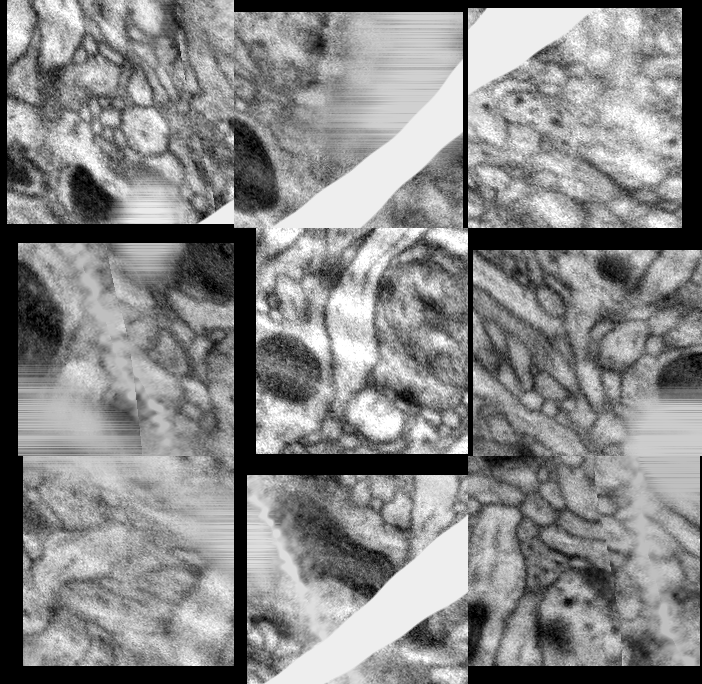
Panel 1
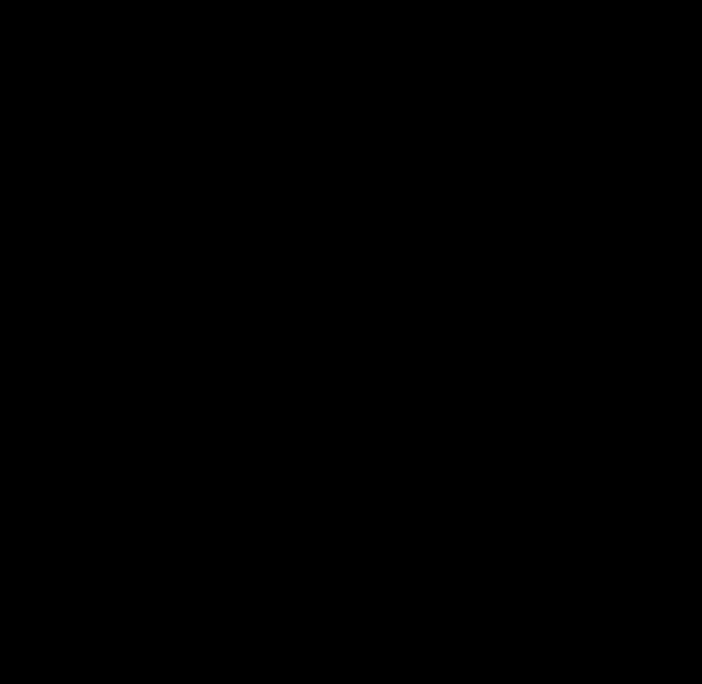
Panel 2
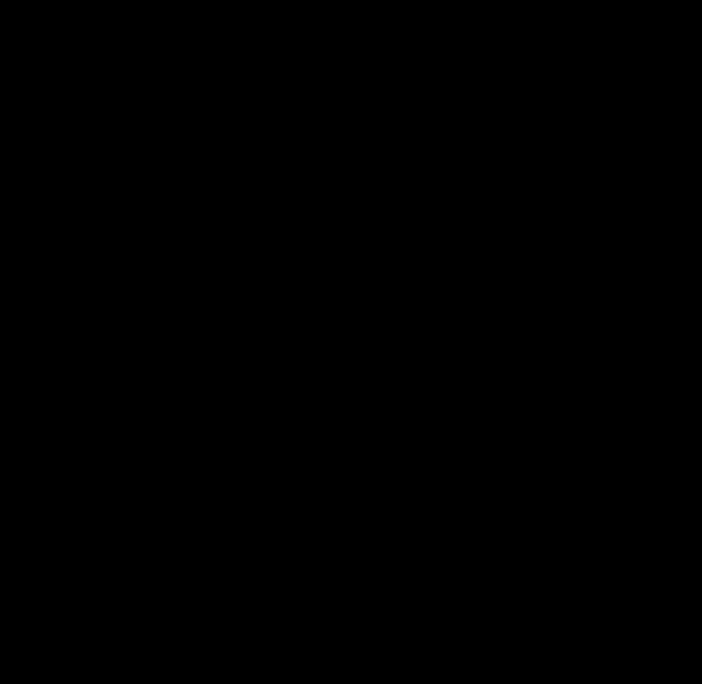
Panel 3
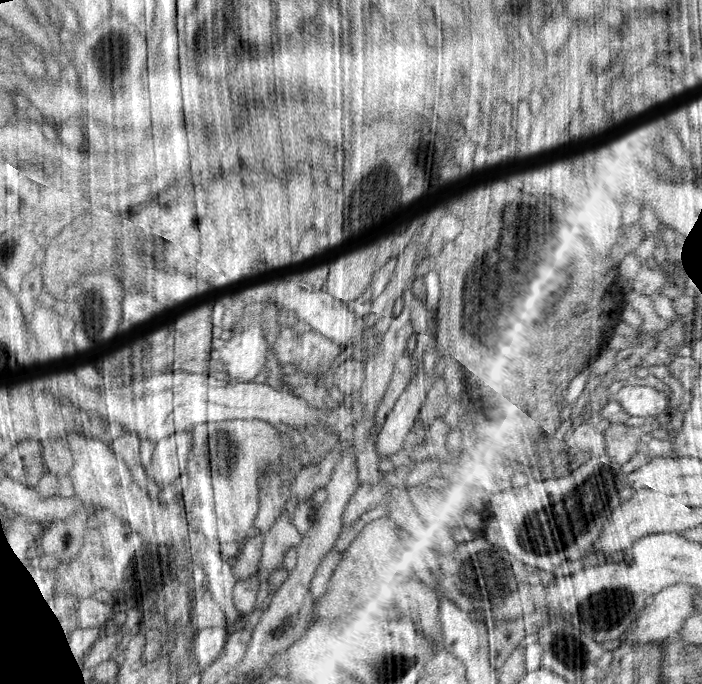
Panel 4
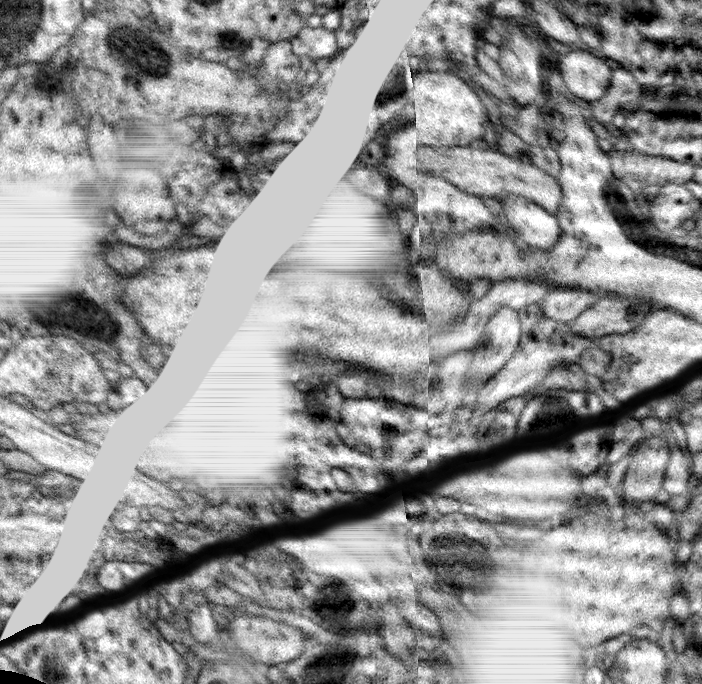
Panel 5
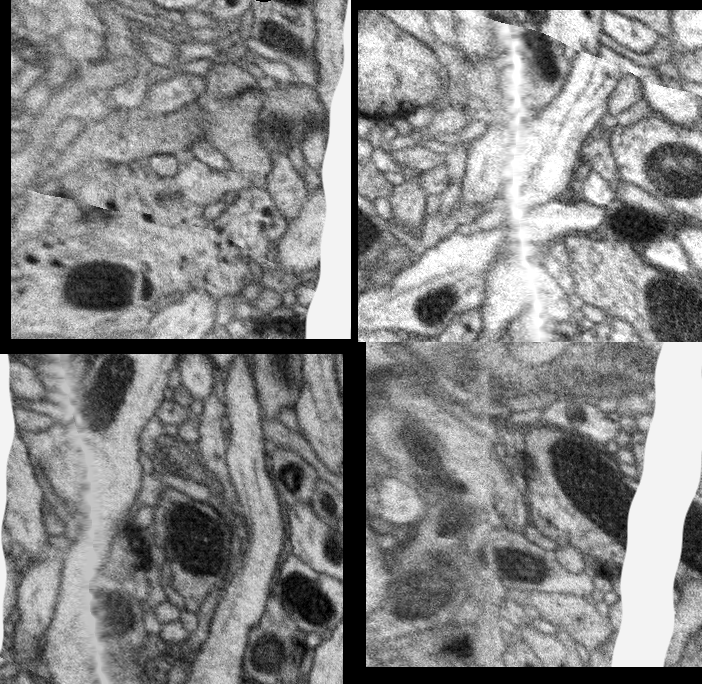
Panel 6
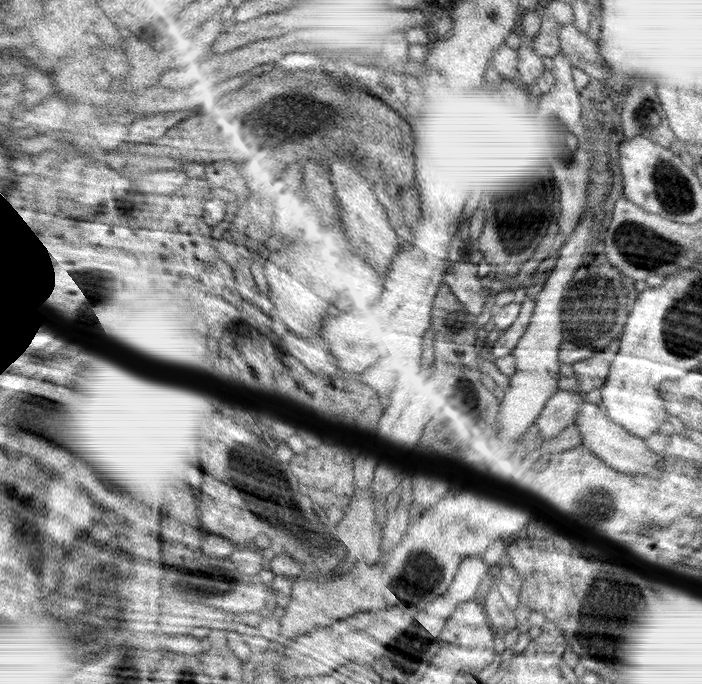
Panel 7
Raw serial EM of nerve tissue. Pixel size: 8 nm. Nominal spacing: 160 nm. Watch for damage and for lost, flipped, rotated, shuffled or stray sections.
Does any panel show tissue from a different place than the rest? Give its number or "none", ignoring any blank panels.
5

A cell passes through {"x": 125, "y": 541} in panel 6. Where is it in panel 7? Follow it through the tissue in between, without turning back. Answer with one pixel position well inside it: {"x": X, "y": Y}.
{"x": 465, "y": 279}

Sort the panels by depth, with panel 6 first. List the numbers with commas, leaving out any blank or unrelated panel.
6, 7, 4, 1

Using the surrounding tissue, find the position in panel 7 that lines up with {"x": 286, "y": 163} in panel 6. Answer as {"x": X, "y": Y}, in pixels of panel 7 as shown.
{"x": 272, "y": 154}

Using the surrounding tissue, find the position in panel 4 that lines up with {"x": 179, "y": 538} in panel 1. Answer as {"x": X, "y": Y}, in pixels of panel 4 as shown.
{"x": 31, "y": 153}

